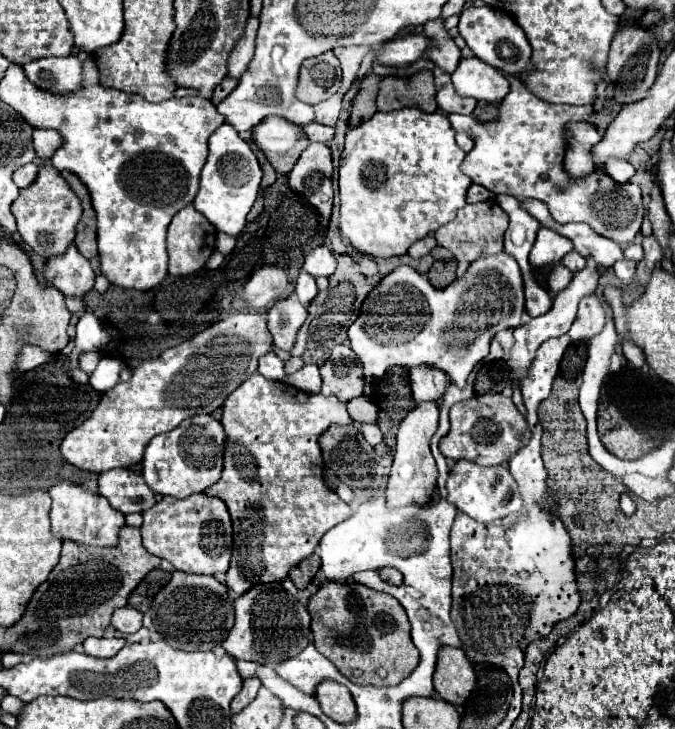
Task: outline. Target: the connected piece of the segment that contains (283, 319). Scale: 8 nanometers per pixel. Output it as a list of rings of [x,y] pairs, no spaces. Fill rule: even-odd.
[[[292,294],[286,300],[278,300],[266,312],[266,318],[268,318],[268,330],[272,332],[272,338],[274,338],[274,346],[282,350],[292,350],[298,330],[308,318],[308,312],[300,304],[296,294]]]

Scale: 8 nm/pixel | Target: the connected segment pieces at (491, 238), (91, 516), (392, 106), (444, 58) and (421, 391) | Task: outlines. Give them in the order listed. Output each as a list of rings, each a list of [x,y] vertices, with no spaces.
[[[488,200],[478,204],[466,204],[462,210],[458,210],[458,216],[452,222],[444,224],[434,232],[434,238],[438,240],[438,246],[450,250],[458,260],[474,262],[480,256],[502,252],[502,240],[506,228],[508,228],[508,214],[494,200]]]
[[[58,482],[48,490],[48,494],[52,498],[50,518],[52,518],[52,532],[56,534],[56,538],[72,540],[82,546],[98,546],[98,548],[116,546],[118,532],[120,528],[124,528],[126,520],[122,512],[112,510],[112,506],[102,494],[90,492],[74,482]]]
[[[422,70],[414,78],[386,76],[378,92],[378,110],[396,110],[404,106],[420,106],[424,112],[434,112],[436,106],[436,86],[434,74]]]
[[[444,18],[426,22],[424,34],[428,34],[428,38],[432,38],[432,50],[428,50],[428,58],[432,62],[436,62],[442,70],[452,74],[460,62],[460,48],[450,38],[450,34],[444,26]]]
[[[420,366],[410,370],[410,386],[416,402],[440,402],[448,388],[448,378],[440,370]]]

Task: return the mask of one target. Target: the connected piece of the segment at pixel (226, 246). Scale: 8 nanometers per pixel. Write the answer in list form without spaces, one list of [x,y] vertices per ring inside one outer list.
[[[218,234],[218,238],[216,238],[216,250],[218,252],[230,254],[234,250],[234,246],[236,246],[236,238],[226,236],[226,234]]]

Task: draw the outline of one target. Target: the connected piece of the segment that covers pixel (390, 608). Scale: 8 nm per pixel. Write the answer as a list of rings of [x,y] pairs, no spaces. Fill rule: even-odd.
[[[326,582],[310,598],[314,646],[346,678],[370,686],[396,686],[420,662],[420,654],[410,638],[406,610],[386,592],[376,592],[356,582]]]

